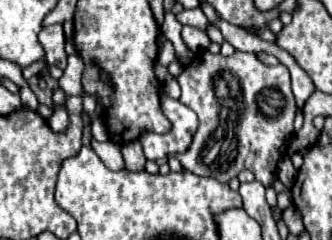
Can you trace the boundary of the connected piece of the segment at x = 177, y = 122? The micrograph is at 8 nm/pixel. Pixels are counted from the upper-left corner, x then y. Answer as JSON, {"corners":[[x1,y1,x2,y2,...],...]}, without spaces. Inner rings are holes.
{"corners":[[162,94,162,110,172,122,172,130,168,134,154,134,144,132,140,136,140,144,144,148,146,158,152,158,154,162,168,158,170,154,182,154,192,144,192,134,196,134,198,118,194,110,184,106,178,100,168,98]]}

